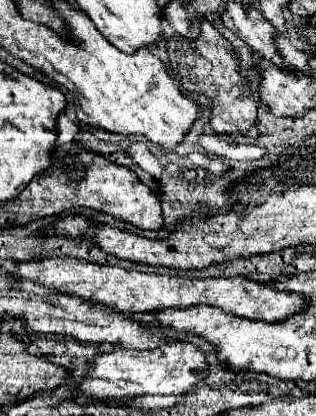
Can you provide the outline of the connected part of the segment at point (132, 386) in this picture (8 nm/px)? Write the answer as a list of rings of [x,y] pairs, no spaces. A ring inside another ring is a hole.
[[[173,342],[153,350],[115,348],[95,354],[87,362],[79,390],[97,398],[133,398],[141,394],[183,394],[205,378],[205,356],[189,342]]]

